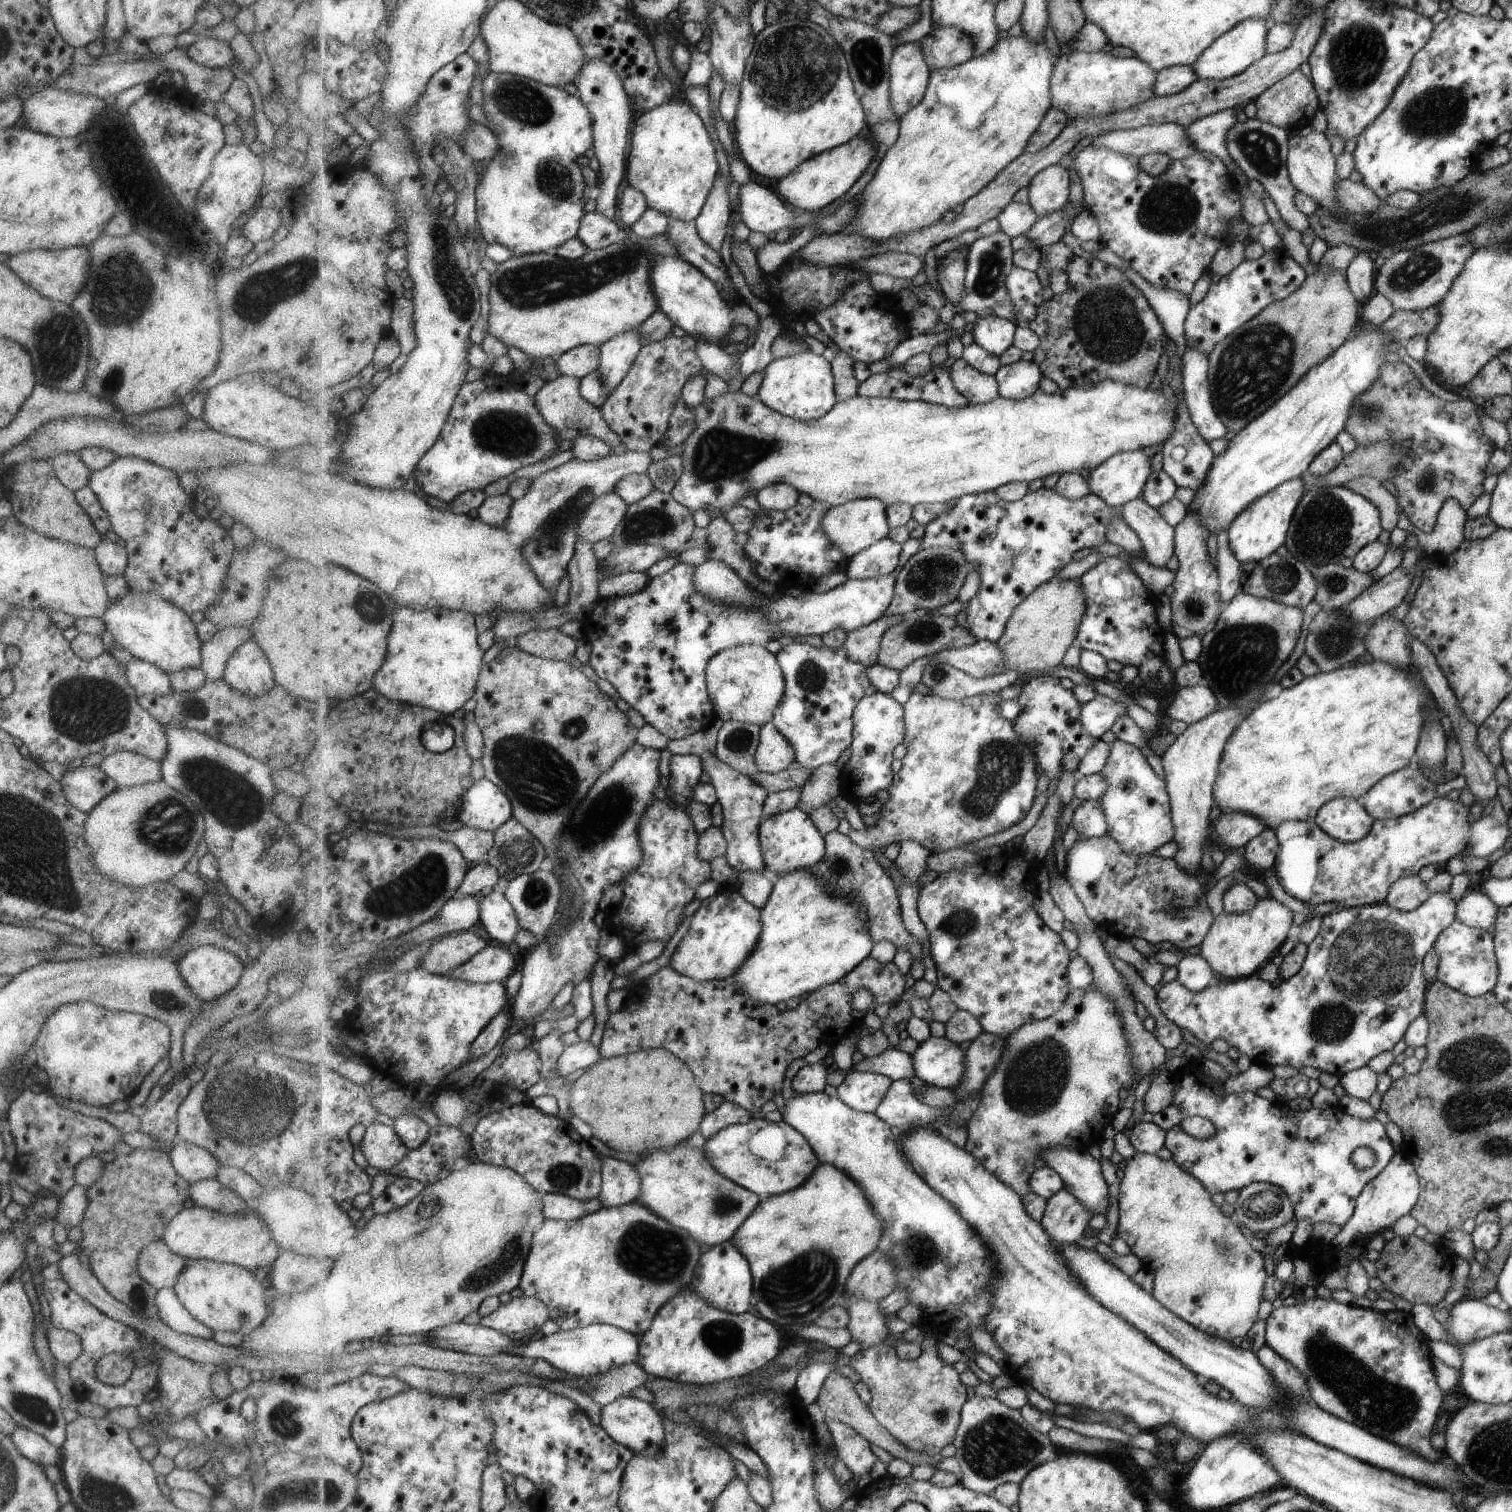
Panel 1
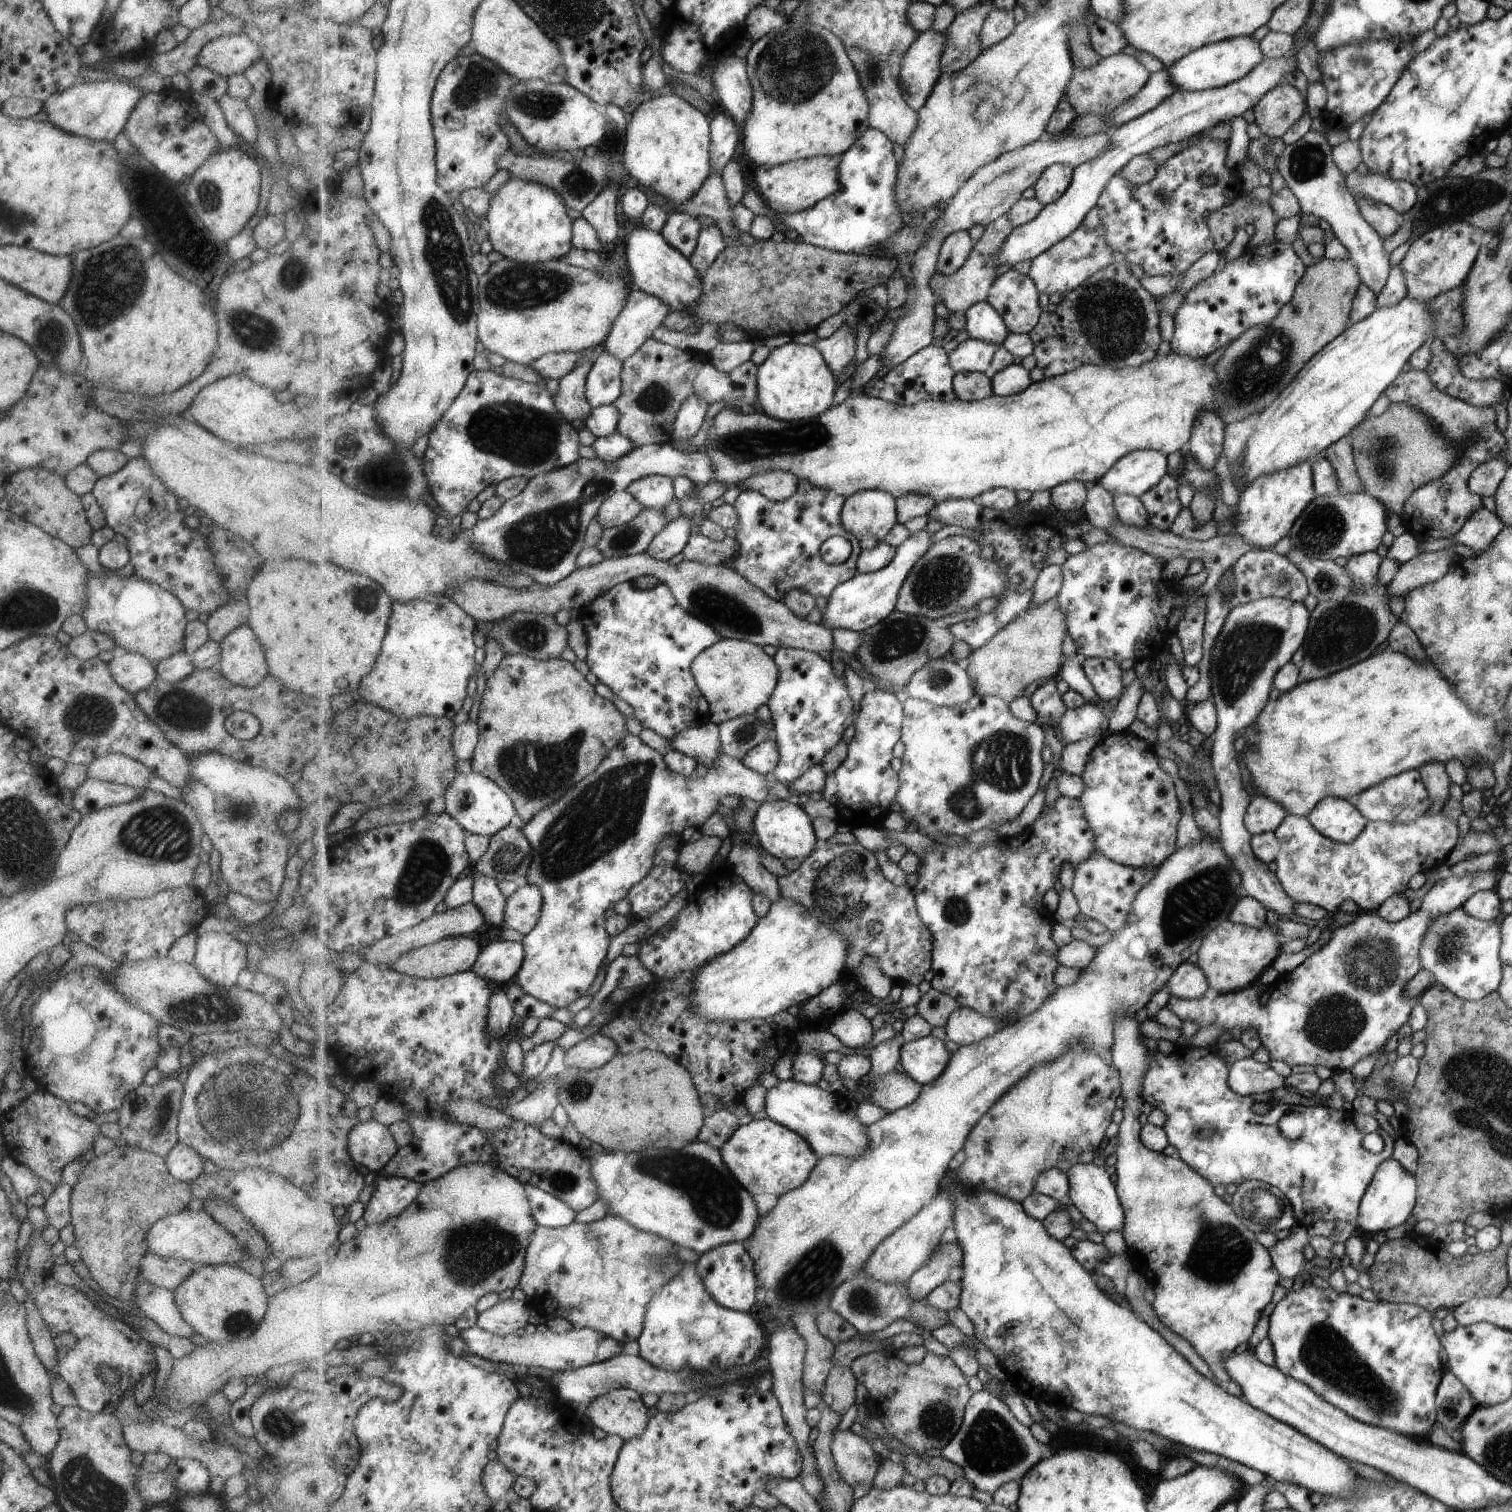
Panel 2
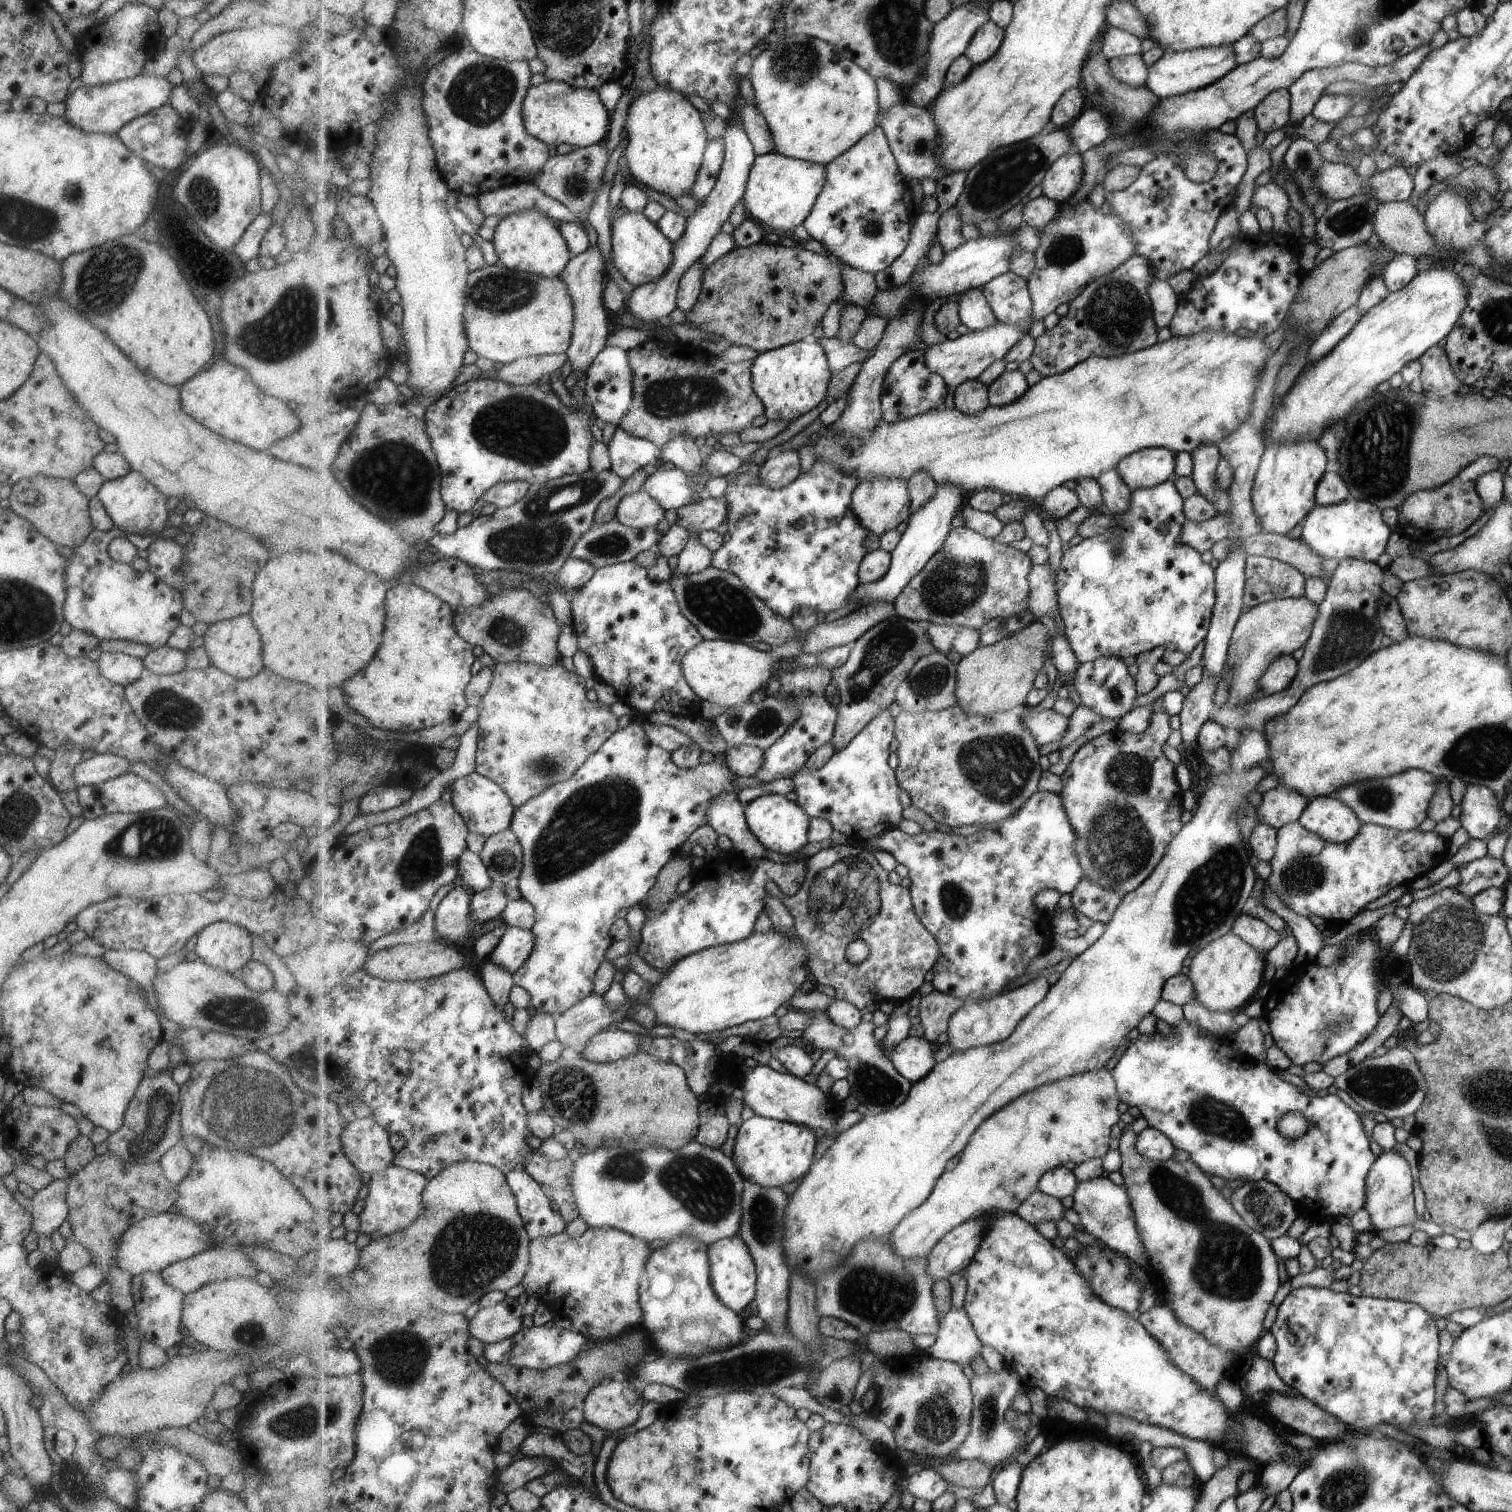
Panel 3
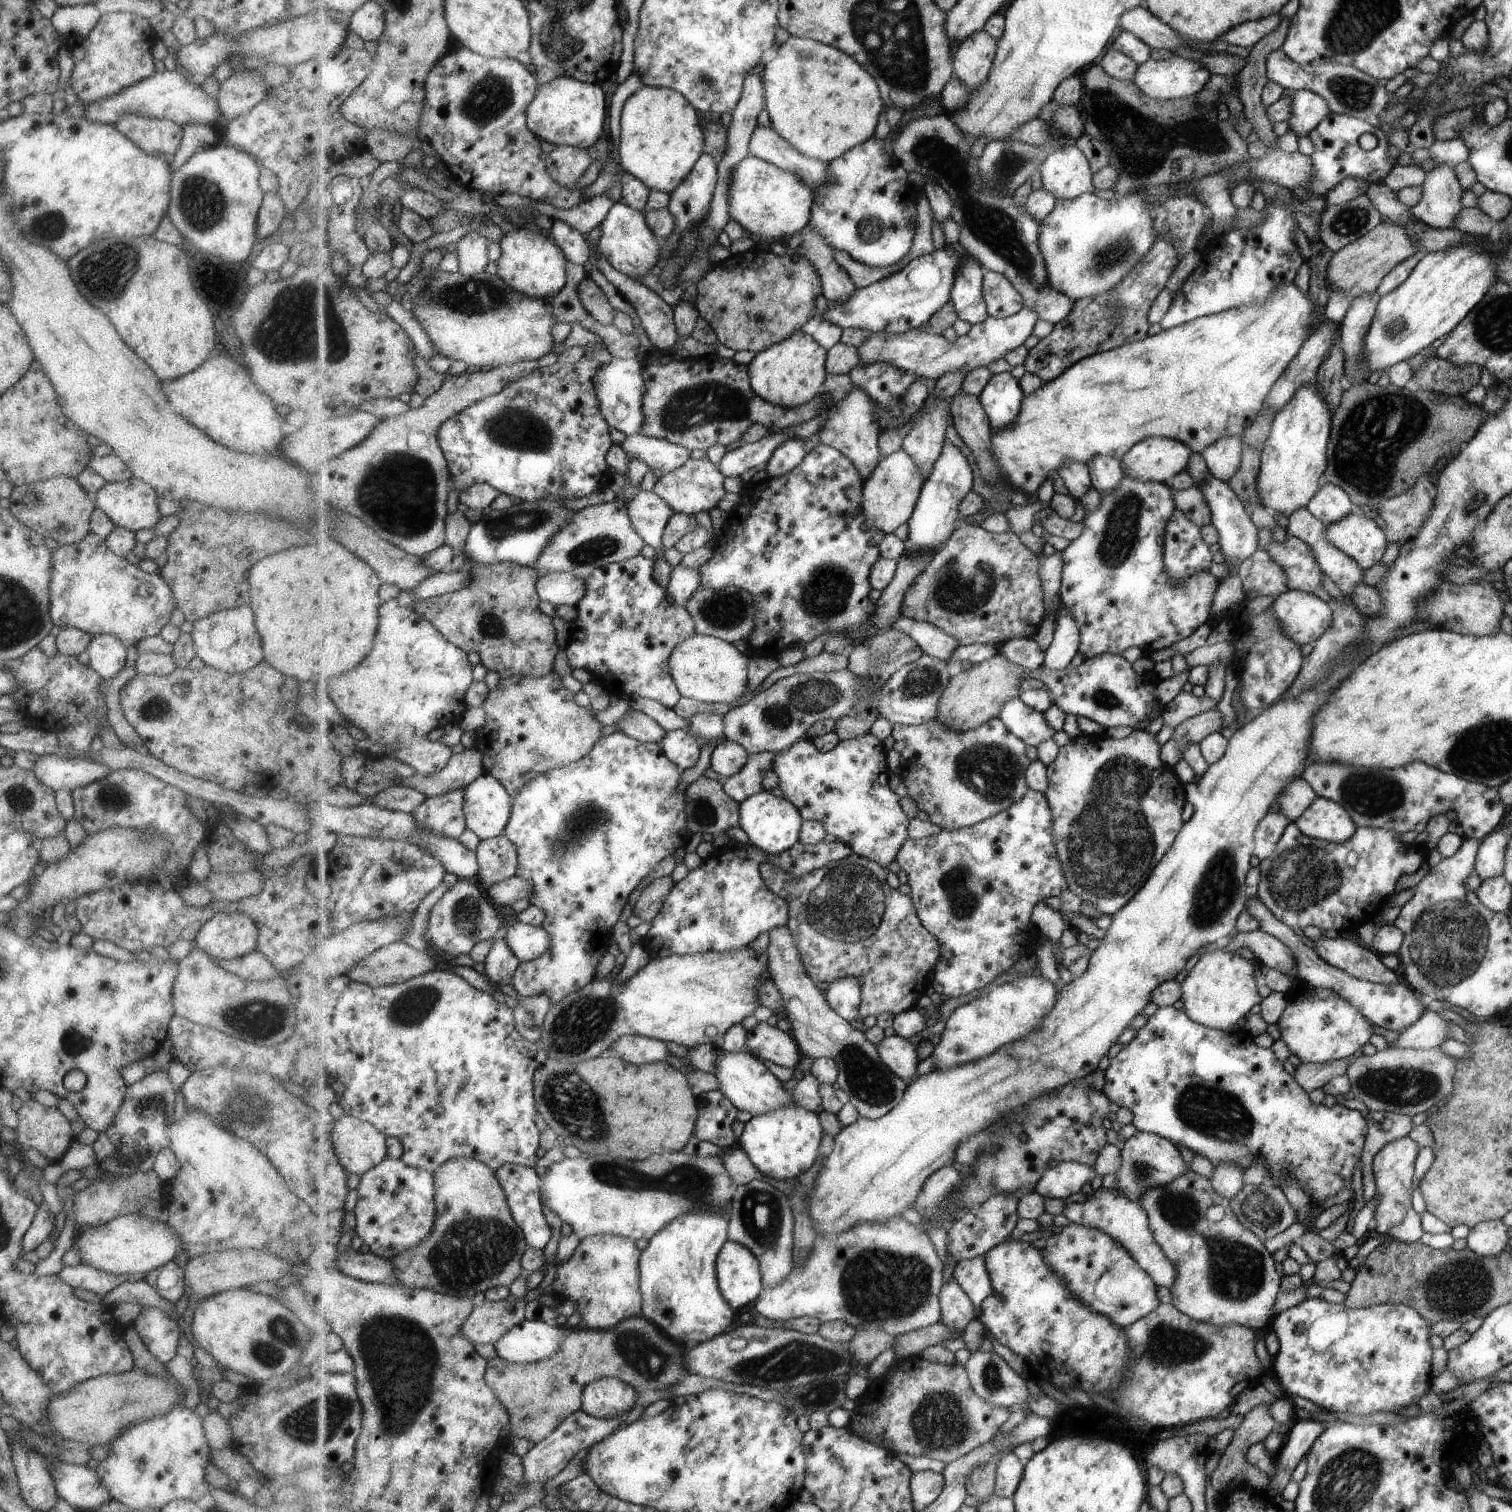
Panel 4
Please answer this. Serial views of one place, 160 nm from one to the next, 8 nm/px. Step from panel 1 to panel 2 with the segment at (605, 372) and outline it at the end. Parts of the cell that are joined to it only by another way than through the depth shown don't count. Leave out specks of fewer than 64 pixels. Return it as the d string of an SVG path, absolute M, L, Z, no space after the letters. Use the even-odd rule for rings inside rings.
M640 288L634 289L629 295L624 311L616 320L608 338L605 339L606 352L623 362L630 359L649 338L654 336L654 332L662 326L665 317L671 312L673 311L664 300L657 299L656 296L647 294Z

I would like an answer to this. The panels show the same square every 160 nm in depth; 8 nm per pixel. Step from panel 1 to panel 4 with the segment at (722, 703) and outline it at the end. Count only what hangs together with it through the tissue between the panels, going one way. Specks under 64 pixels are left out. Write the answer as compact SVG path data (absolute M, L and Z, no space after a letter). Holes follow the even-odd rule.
M697 633L673 651L670 669L682 696L701 702L733 702L747 690L750 657L729 641Z

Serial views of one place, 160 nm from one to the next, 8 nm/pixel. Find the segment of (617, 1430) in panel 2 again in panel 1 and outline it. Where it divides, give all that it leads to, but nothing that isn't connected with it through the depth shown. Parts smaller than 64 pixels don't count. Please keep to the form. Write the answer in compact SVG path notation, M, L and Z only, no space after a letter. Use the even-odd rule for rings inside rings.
M633 1396L619 1397L615 1402L601 1408L600 1424L618 1443L646 1457L657 1457L666 1442L666 1424L653 1402L644 1402Z

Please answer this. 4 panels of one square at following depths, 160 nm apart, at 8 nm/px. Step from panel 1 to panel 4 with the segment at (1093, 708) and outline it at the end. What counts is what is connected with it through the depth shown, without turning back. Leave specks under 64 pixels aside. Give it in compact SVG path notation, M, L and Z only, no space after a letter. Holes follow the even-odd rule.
M1021 698L1008 700L999 717L1028 745L1038 747L1055 736L1056 730L1049 724L1045 713L1025 704Z

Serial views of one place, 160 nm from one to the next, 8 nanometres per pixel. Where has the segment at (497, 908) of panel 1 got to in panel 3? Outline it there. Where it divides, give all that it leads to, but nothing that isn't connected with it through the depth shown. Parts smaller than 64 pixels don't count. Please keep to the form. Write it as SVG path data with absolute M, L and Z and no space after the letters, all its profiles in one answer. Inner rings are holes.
M469 848L460 857L458 867L462 881L472 893L485 891L495 884L489 875L488 866L484 864L480 854L472 852Z

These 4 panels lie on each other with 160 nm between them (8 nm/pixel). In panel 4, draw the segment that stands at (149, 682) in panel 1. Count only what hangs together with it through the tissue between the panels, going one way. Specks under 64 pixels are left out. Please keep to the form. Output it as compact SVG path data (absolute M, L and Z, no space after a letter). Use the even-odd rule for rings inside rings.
M95 635L87 645L88 665L103 679L117 674L125 664L126 646L113 635Z

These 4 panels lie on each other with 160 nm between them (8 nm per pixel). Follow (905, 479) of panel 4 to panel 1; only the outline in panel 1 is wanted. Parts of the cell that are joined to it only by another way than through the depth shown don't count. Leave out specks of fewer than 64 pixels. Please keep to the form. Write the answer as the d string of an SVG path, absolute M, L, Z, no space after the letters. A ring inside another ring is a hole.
M873 497L855 499L840 507L829 509L824 516L822 527L829 540L832 540L832 543L838 546L850 559L857 552L864 551L882 538L890 536L888 506L882 500Z

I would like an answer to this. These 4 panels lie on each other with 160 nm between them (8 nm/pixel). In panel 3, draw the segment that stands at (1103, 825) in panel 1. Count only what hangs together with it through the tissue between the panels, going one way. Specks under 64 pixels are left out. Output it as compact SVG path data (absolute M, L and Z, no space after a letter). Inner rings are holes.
M1040 790L1010 818L989 823L987 828L971 836L939 831L909 836L894 829L858 844L864 849L876 848L890 853L899 864L908 868L916 914L937 938L941 950L941 957L932 969L934 979L929 986L938 992L972 1002L999 996L1006 991L1011 980L1023 976L1033 960L1043 955L1045 948L1033 944L1051 942L1051 938L1037 930L1041 918L1039 908L1035 908L1035 896L1046 889L1057 890L1061 894L1072 894L1077 889L1085 874L1075 852L1076 843L1077 833L1069 822L1061 796Z

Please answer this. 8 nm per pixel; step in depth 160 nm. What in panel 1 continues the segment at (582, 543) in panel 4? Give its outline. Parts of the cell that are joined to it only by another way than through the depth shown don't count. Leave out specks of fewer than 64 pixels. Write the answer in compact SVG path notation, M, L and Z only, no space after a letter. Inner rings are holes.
M655 489L644 499L629 505L625 518L611 538L616 544L615 549L629 545L657 545L666 549L669 556L673 556L673 552L677 552L679 548L683 548L685 542L689 542L693 530L695 530L693 509L682 505L671 492L665 493Z

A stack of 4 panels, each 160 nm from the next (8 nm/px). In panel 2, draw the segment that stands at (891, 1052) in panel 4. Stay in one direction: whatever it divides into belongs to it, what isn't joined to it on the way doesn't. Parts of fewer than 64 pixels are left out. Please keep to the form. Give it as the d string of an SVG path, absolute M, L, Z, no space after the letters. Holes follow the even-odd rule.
M929 1035L903 1045L901 1064L908 1075L922 1085L940 1078L952 1062L945 1040Z

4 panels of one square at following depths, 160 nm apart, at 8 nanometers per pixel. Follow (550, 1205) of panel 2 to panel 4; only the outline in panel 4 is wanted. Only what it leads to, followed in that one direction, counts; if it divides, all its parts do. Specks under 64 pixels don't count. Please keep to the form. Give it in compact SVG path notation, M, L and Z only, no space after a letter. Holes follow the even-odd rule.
M511 1163L497 1169L496 1175L504 1186L509 1206L512 1208L517 1224L520 1224L525 1233L528 1246L536 1249L545 1248L551 1242L551 1238L553 1238L553 1230L551 1230L549 1222L545 1221L545 1214L543 1214L544 1200L540 1187L542 1185L540 1170L534 1167L522 1167Z

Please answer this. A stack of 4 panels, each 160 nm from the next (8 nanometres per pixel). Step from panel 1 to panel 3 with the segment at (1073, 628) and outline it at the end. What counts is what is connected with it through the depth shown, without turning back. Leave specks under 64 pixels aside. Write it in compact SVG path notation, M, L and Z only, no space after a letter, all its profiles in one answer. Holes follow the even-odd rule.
M1034 619L1027 626L1015 631L1011 638L1004 638L993 646L980 647L960 660L957 674L957 705L967 714L991 716L995 712L1021 709L1033 691L1033 682L1043 672L1047 656L1051 658L1049 628Z

